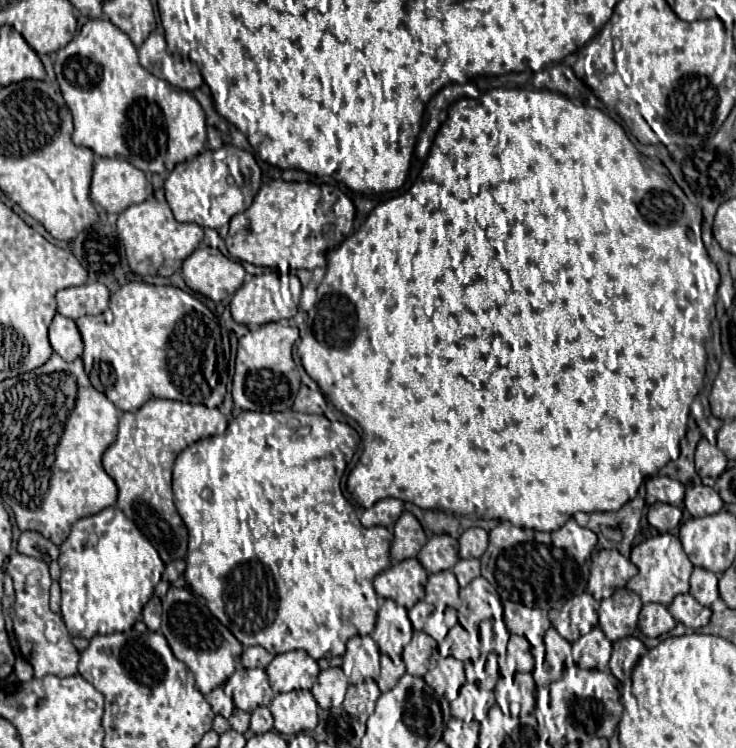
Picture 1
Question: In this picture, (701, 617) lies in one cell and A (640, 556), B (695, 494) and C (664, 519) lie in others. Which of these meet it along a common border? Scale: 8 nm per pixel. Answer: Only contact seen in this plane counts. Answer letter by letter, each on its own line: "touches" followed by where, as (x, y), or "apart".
A: touches (677, 596)
B: apart
C: apart

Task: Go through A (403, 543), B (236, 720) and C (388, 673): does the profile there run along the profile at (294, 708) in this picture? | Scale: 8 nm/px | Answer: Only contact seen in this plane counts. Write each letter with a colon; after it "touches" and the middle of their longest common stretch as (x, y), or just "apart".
A: apart
B: apart
C: apart

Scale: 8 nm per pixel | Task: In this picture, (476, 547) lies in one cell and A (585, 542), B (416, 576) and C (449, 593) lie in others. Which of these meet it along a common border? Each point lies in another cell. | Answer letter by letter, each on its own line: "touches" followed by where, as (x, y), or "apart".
A: touches (487, 544)
B: apart
C: apart

